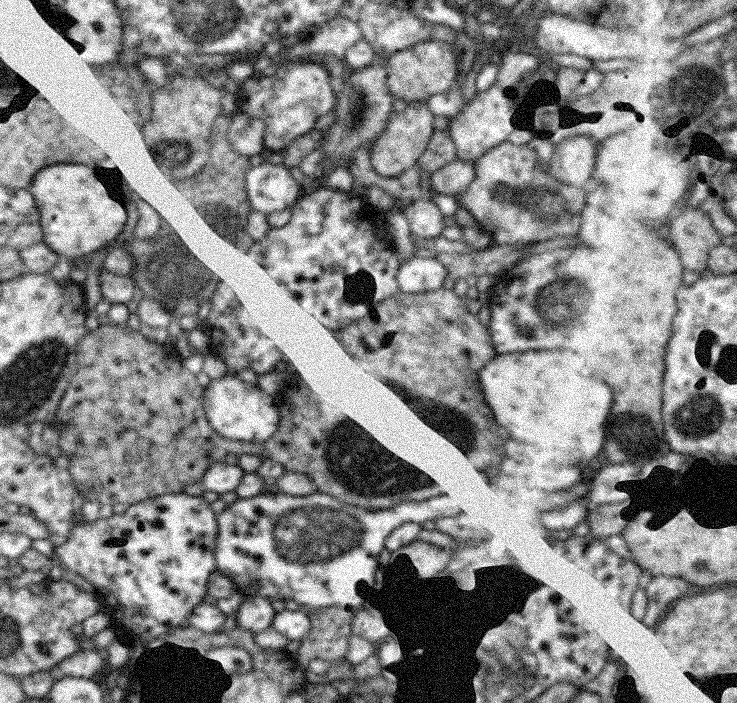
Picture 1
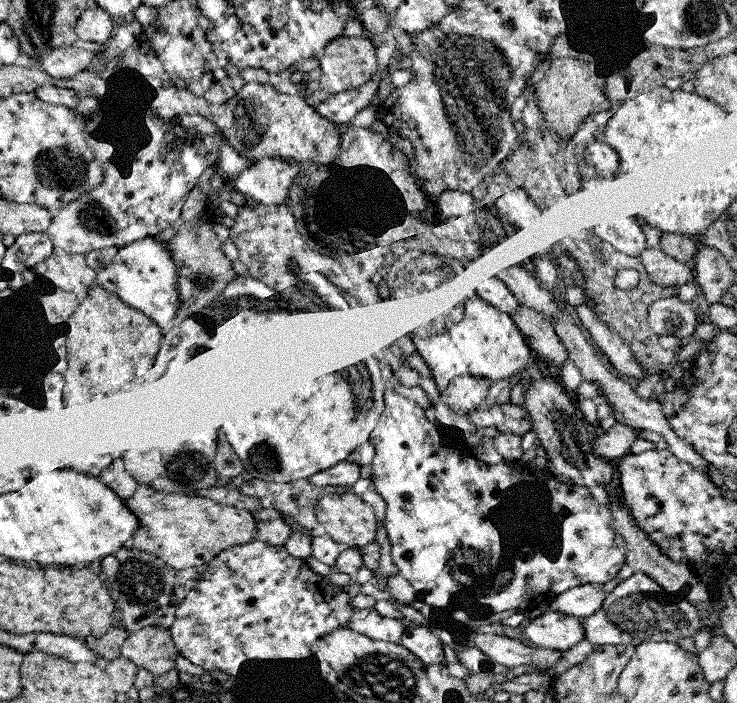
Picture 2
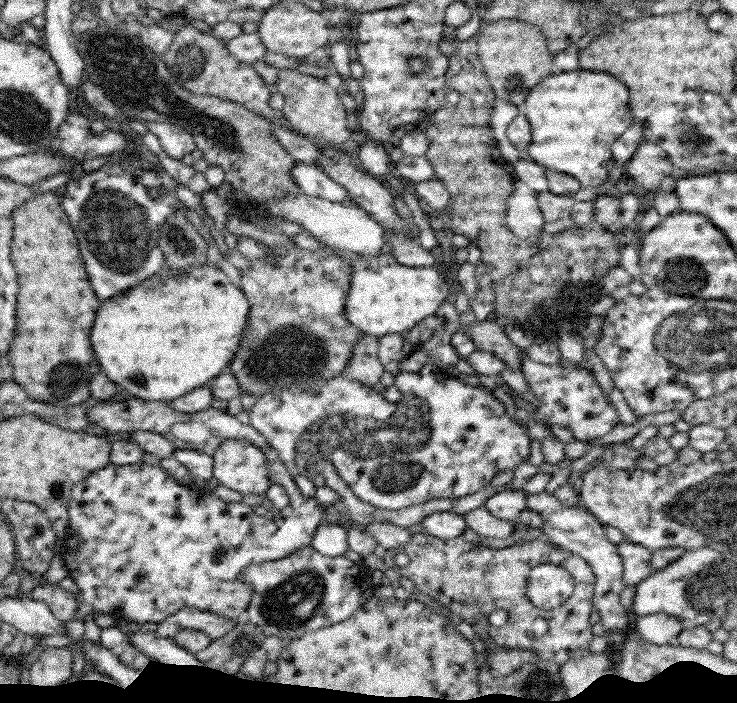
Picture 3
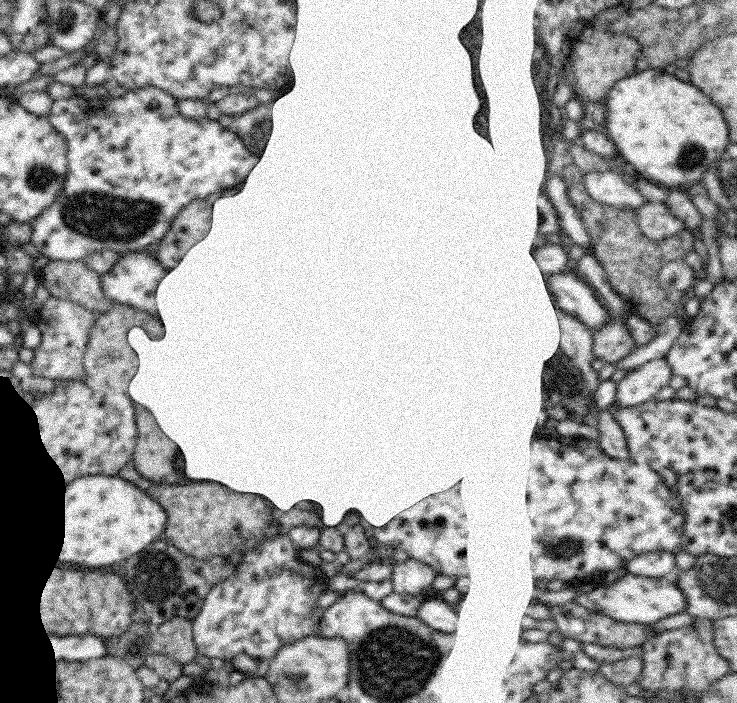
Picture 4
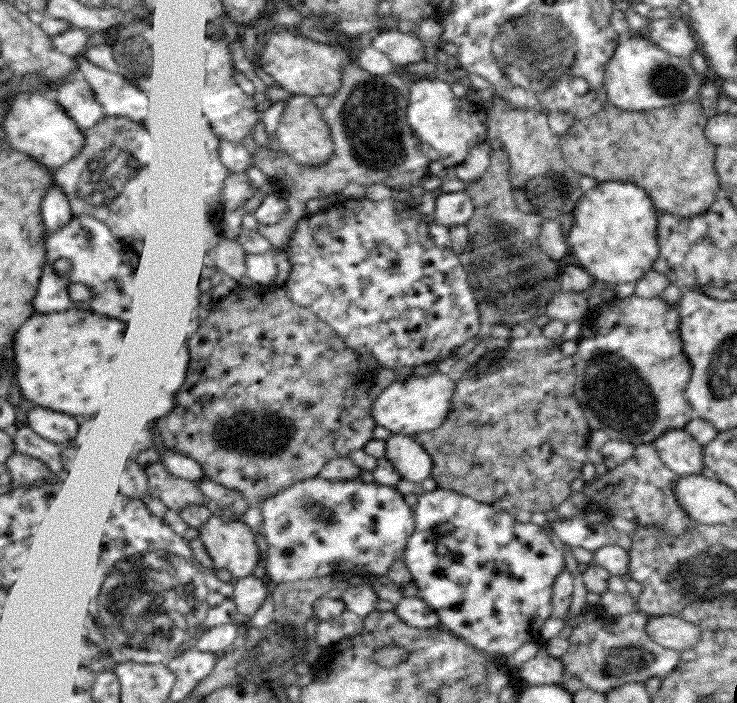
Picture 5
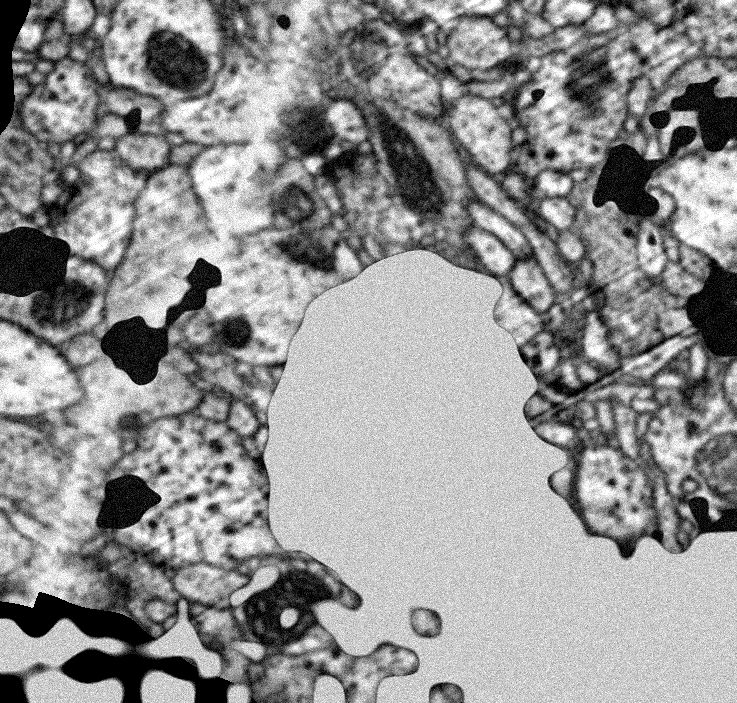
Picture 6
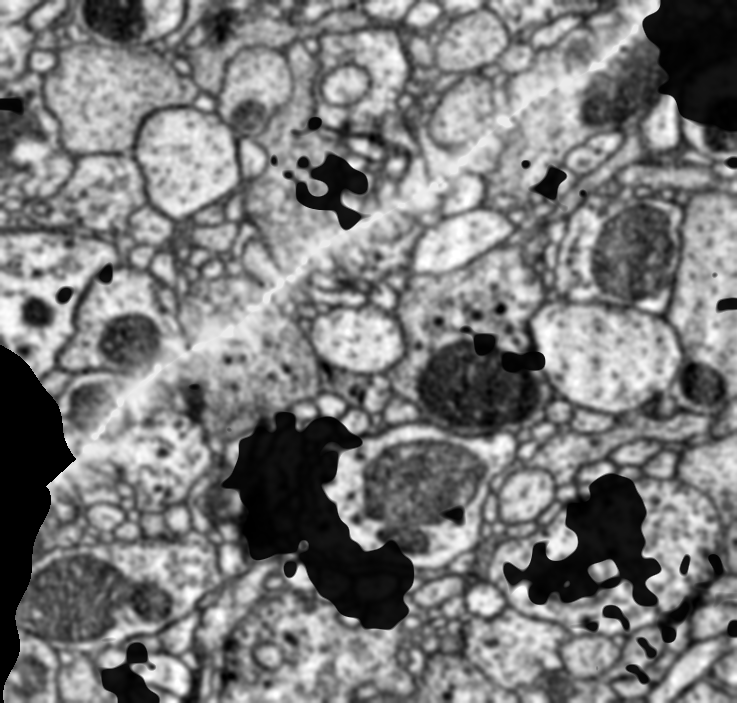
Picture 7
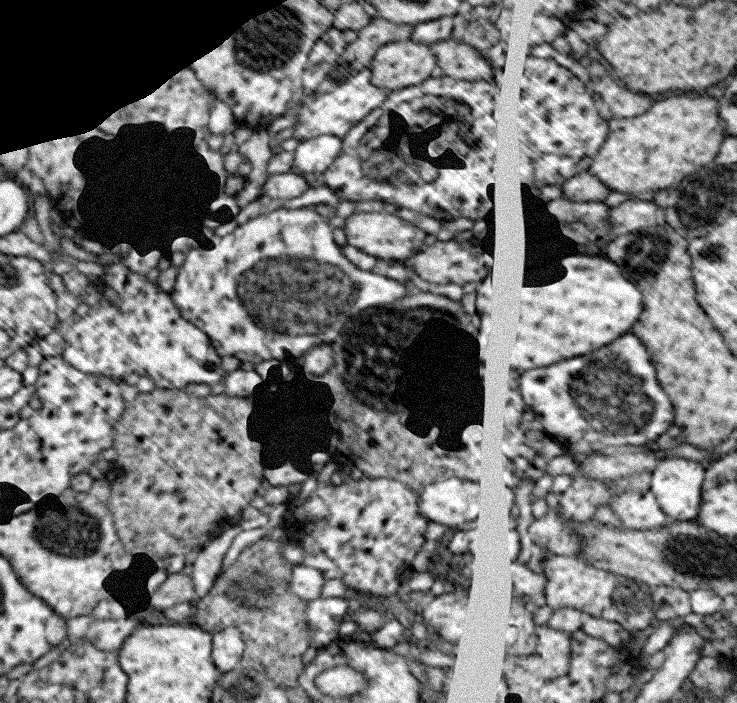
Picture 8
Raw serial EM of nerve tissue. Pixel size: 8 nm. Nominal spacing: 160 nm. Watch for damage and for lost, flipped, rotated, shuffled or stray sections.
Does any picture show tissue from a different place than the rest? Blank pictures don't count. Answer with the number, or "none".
none

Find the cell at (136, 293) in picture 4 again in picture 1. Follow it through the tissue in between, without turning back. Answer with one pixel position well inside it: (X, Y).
(562, 304)

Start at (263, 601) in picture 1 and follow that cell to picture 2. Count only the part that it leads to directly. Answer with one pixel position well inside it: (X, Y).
(636, 611)

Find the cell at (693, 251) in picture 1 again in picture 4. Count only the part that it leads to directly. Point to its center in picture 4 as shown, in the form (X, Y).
(70, 280)

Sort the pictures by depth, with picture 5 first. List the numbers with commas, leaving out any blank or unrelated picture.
5, 1, 8, 7, 3, 6, 2, 4

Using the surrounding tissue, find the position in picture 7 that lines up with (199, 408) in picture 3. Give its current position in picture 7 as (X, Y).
(570, 428)

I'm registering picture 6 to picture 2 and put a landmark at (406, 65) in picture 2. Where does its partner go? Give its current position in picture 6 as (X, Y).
(534, 58)

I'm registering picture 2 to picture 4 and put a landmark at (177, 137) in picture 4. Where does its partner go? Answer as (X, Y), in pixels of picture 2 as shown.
(176, 130)

